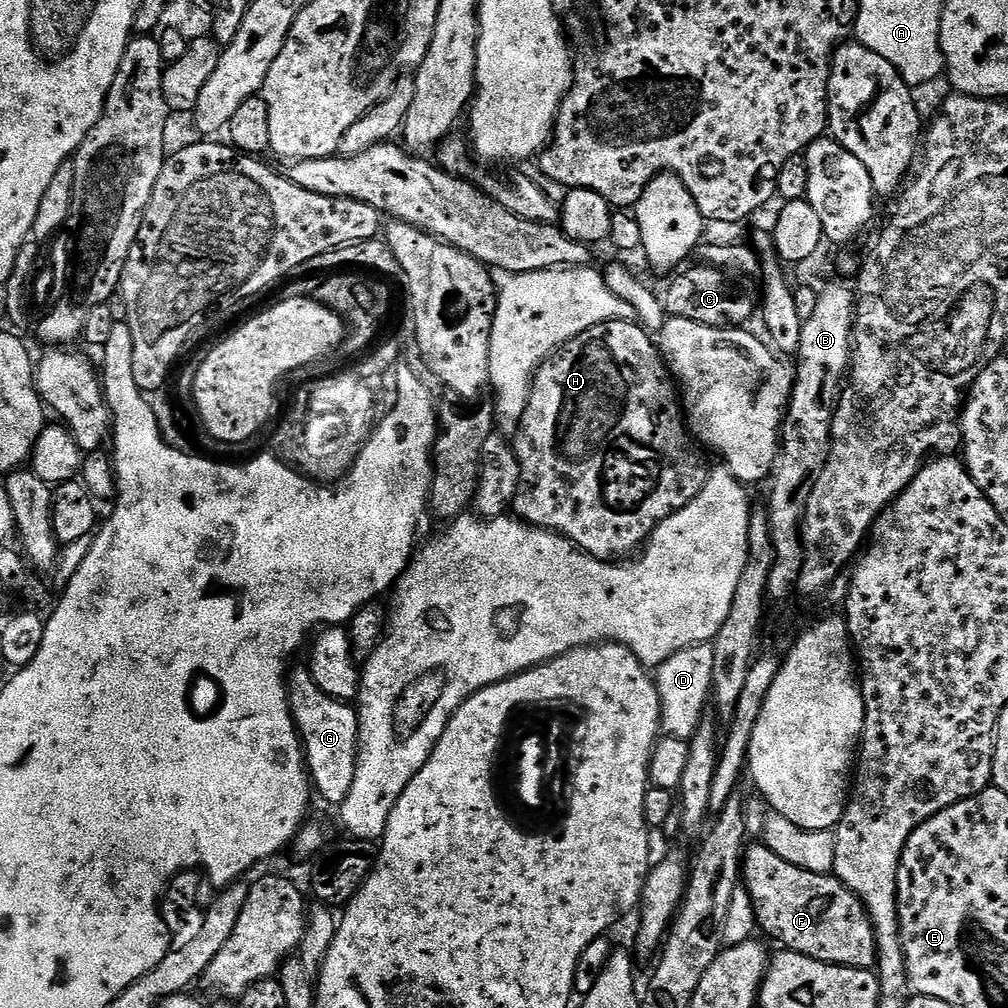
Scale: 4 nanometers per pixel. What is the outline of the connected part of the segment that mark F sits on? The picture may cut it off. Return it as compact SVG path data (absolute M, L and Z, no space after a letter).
M763 842L751 844L742 852L740 880L750 896L757 929L761 933L765 932L770 939L777 940L781 949L809 956L818 962L847 968L875 969L876 935L864 903L835 874L799 868L786 862L786 858L778 858L778 854L774 854L774 850L770 850Z

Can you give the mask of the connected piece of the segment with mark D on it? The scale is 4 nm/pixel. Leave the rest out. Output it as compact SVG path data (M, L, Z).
M711 643L690 646L686 650L678 650L666 662L662 662L654 669L654 679L658 698L660 699L660 726L663 735L673 736L679 740L691 740L701 720L705 717L704 706L708 706L712 690L712 674L714 672L714 650Z

